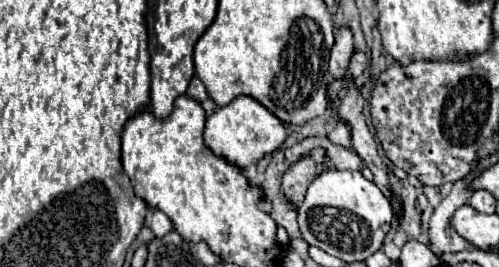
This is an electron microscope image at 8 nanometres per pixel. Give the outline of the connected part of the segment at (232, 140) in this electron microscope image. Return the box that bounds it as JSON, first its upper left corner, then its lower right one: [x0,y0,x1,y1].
[203,96,287,170]

